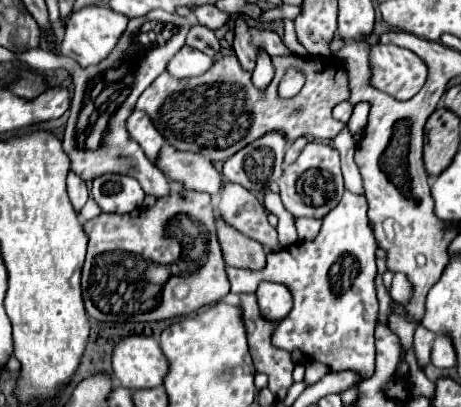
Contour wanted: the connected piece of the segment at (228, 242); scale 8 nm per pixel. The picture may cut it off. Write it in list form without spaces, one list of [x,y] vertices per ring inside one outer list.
[[[217,218],[217,236],[221,242],[223,258],[227,264],[235,268],[247,268],[247,270],[263,270],[267,252],[263,246],[245,234],[239,234],[235,228],[227,226]]]

